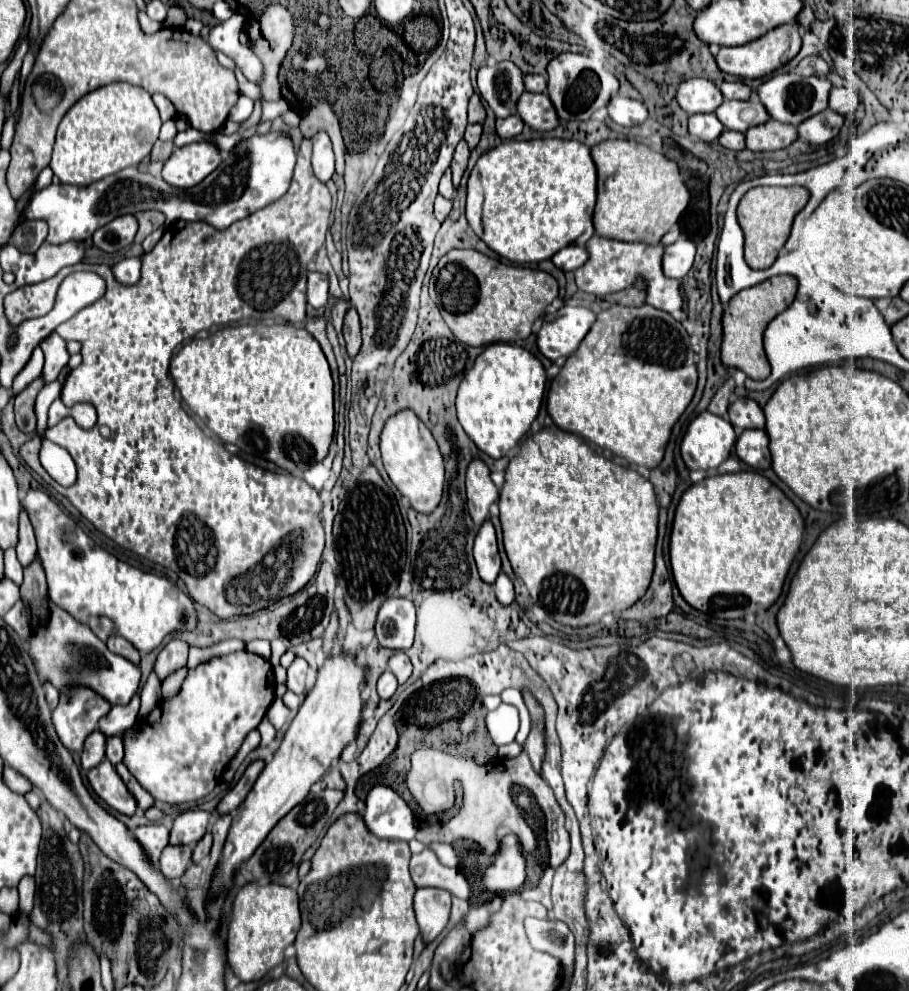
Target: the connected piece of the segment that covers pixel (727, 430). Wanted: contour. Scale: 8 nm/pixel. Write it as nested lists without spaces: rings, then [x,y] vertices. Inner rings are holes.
[[[711,412],[699,414],[681,442],[681,456],[691,470],[717,470],[731,456],[737,442],[735,428]]]

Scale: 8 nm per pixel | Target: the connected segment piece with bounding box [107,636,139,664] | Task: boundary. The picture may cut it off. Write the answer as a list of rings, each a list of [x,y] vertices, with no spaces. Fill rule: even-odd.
[[[109,636],[107,648],[109,648],[111,652],[115,652],[115,654],[125,656],[125,658],[131,660],[133,664],[139,664],[139,652],[137,652],[135,646],[129,644],[125,638],[121,638],[121,636]]]

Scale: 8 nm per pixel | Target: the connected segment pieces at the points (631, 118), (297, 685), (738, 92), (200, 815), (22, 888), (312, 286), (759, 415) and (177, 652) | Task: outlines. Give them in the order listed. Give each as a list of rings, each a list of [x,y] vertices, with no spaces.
[[[619,94],[611,96],[607,110],[611,120],[617,122],[619,126],[637,126],[637,124],[643,124],[647,118],[647,108],[643,102],[631,100]]]
[[[295,658],[293,664],[287,668],[287,688],[295,694],[305,692],[305,678],[307,678],[307,662],[303,658]]]
[[[723,82],[721,92],[723,98],[737,98],[737,100],[747,100],[751,96],[749,86],[745,86],[743,82]]]
[[[189,810],[175,818],[171,832],[169,832],[169,844],[171,846],[183,846],[183,844],[197,844],[197,840],[203,838],[207,832],[207,824],[211,820],[211,812],[201,810]]]
[[[25,876],[25,878],[19,882],[17,890],[19,890],[19,898],[21,898],[21,902],[19,902],[19,910],[25,912],[25,916],[29,916],[29,912],[31,912],[31,908],[33,908],[35,880],[33,880],[31,876]]]
[[[311,272],[307,282],[307,302],[313,308],[321,308],[327,304],[327,300],[329,300],[329,278],[325,274]]]
[[[737,398],[729,406],[729,422],[737,430],[749,430],[749,428],[763,428],[765,416],[763,410],[755,400],[749,398]]]
[[[171,640],[157,656],[157,662],[155,662],[155,674],[157,678],[163,682],[169,674],[173,674],[175,670],[183,668],[187,664],[187,644],[181,642],[181,640]]]

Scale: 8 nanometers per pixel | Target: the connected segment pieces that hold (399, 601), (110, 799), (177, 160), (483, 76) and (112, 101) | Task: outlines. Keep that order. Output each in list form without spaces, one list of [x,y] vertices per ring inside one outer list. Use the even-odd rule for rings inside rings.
[[[389,598],[379,610],[375,634],[391,650],[407,650],[415,636],[415,604],[409,598]]]
[[[103,760],[99,766],[91,768],[87,772],[87,780],[93,788],[93,792],[113,810],[133,816],[137,810],[137,802],[135,798],[129,794],[129,790],[125,788],[123,780],[119,778],[119,774],[115,772],[115,766],[109,764],[109,760]]]
[[[209,142],[175,148],[163,166],[163,180],[175,188],[197,186],[221,164],[219,150]]]
[[[513,62],[483,66],[477,74],[477,88],[497,118],[507,118],[515,114],[517,100],[525,92],[523,74]]]
[[[127,82],[105,84],[85,94],[63,116],[53,147],[51,168],[63,184],[89,186],[149,156],[161,128],[159,110],[151,94]]]

